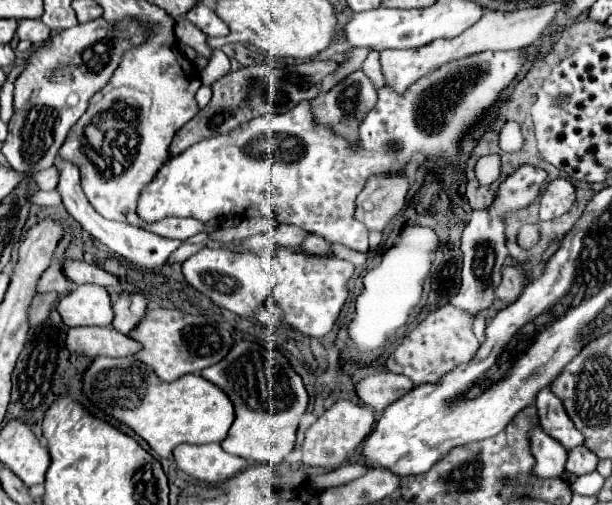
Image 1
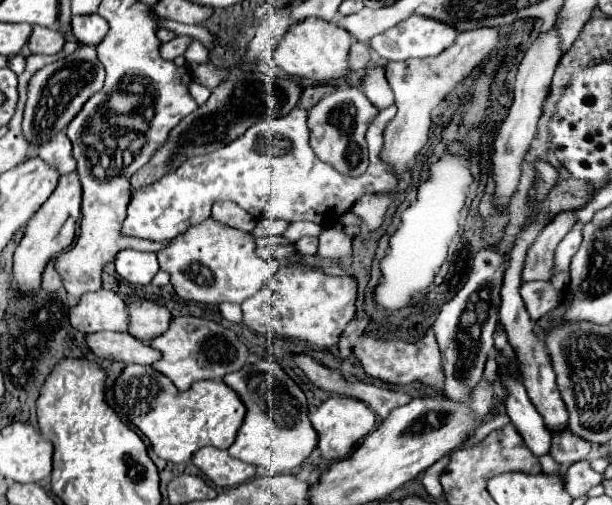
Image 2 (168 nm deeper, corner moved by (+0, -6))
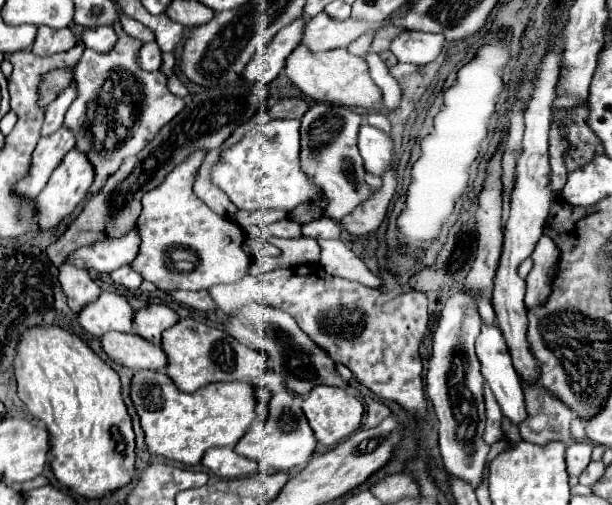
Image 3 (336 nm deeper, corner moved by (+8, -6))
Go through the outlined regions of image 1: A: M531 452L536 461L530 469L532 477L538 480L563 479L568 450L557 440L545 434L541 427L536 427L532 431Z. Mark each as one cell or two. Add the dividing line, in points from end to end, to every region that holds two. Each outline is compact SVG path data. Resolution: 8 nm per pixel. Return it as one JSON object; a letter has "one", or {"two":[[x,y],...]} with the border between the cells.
{"A":"one"}

